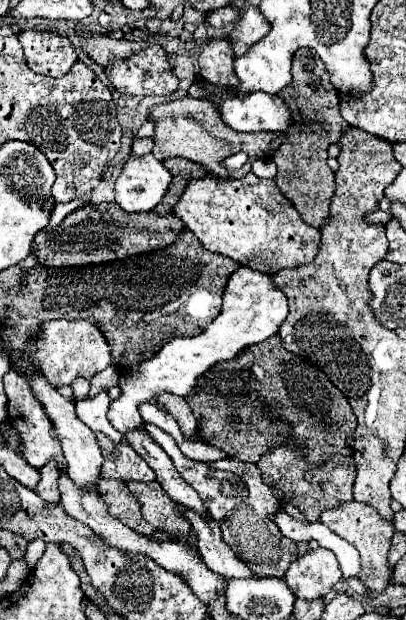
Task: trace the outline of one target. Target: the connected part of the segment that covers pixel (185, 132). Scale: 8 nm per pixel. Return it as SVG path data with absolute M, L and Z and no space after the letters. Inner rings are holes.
M183 97L163 105L155 105L149 111L149 121L155 123L155 133L153 133L155 145L151 153L159 161L165 161L167 157L191 159L207 167L209 173L219 175L223 179L245 177L251 171L251 163L255 159L271 159L273 153L279 149L279 143L283 143L283 133L237 133L237 131L231 131L231 127L223 127L223 121L219 119L219 115L215 115L215 107L211 107L207 99ZM239 151L247 153L249 161L235 171L223 167L223 159Z

